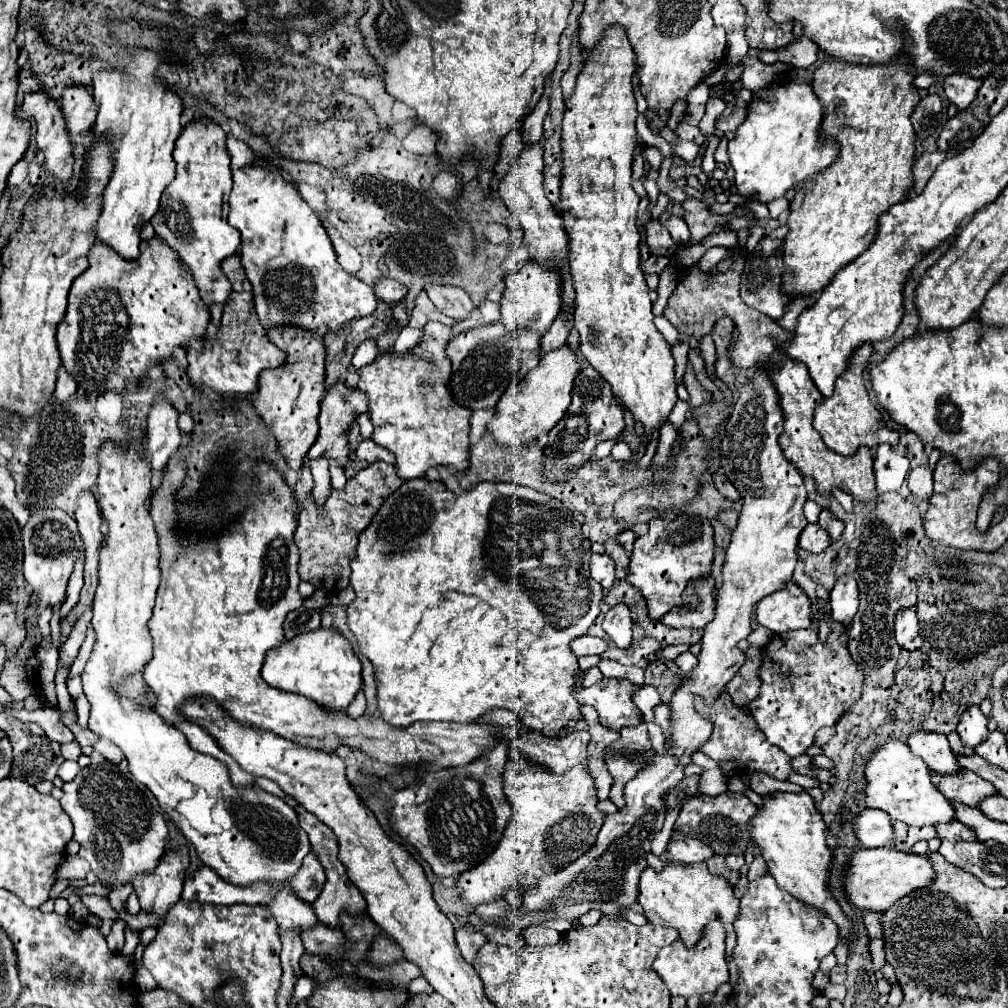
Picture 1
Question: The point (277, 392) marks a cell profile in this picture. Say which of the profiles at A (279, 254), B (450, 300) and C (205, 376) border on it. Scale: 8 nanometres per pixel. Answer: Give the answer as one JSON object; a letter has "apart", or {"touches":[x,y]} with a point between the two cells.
{"A":{"touches":[296,327]},"B":"apart","C":{"touches":[275,367]}}

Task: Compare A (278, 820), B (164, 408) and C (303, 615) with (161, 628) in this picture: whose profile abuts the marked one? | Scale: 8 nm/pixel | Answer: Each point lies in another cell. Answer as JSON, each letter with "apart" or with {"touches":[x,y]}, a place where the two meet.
{"A":{"touches":[156,590]},"B":{"touches":[172,456]},"C":{"touches":[285,619]}}

